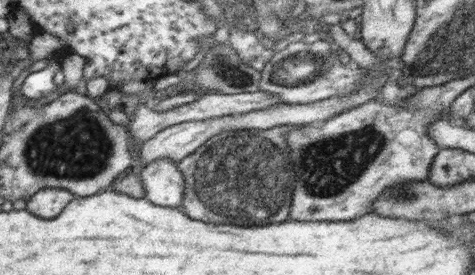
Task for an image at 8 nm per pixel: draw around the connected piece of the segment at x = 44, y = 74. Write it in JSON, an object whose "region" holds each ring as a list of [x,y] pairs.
{"region":[[[49,61],[48,65],[40,71],[29,74],[21,87],[23,95],[30,99],[42,99],[50,95],[59,95],[64,91],[61,86],[54,83],[54,74],[60,70],[58,61]]]}

